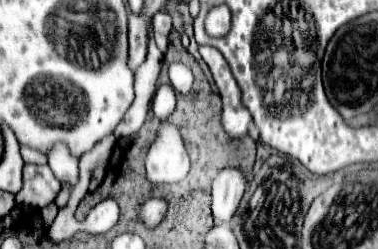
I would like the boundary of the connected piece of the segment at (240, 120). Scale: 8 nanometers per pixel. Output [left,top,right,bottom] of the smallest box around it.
[199,47,251,139]

